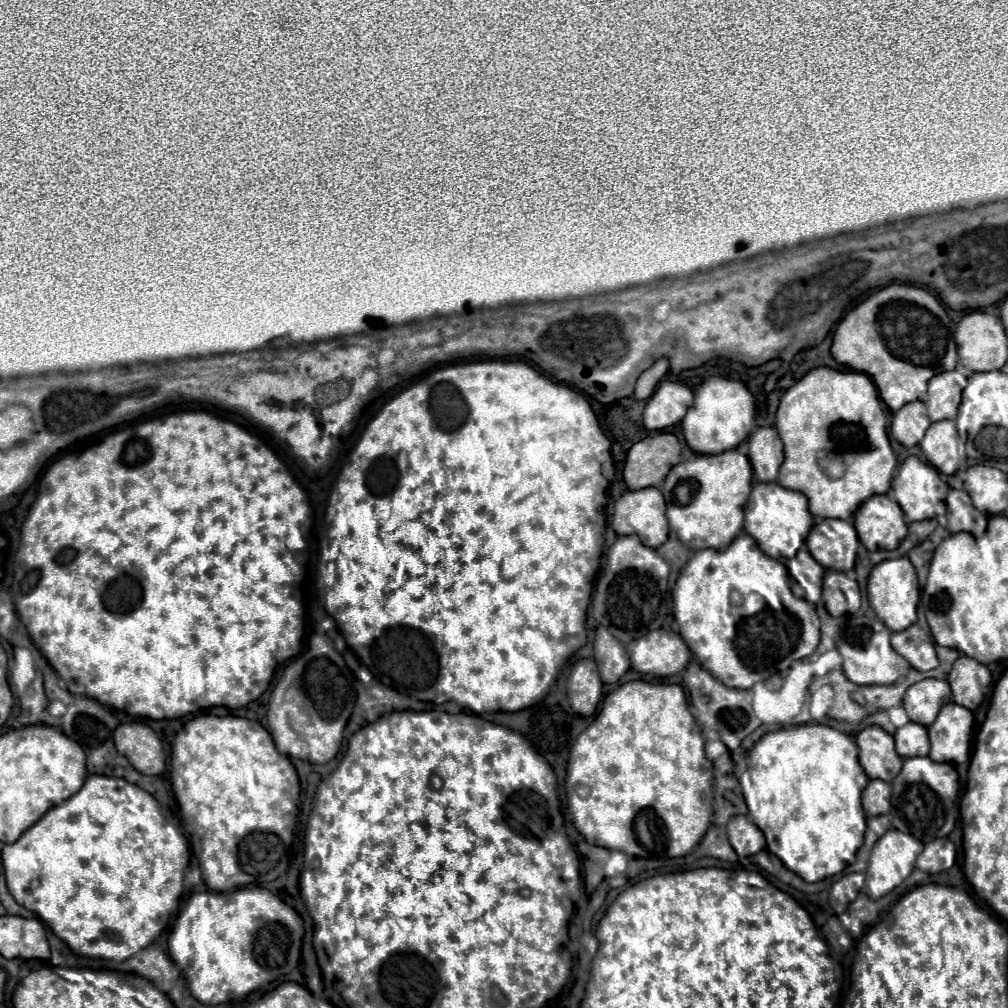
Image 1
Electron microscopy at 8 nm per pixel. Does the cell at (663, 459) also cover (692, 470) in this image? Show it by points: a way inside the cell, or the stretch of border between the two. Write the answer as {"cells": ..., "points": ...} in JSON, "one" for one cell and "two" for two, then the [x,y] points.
{"cells":"two","points":[[661,488],[664,479],[667,477],[667,474],[671,472],[671,468],[673,466],[676,466],[683,459]]}

